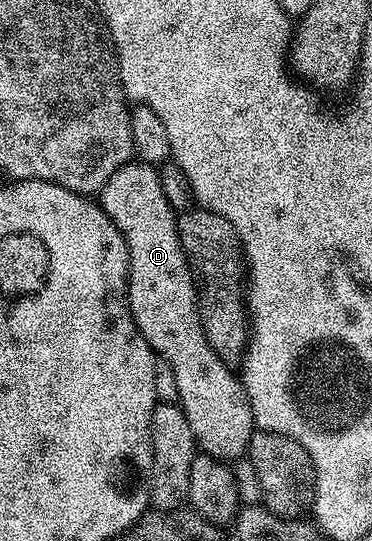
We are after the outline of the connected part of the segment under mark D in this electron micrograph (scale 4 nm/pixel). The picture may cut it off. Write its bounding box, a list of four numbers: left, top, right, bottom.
[97,161,257,461]

